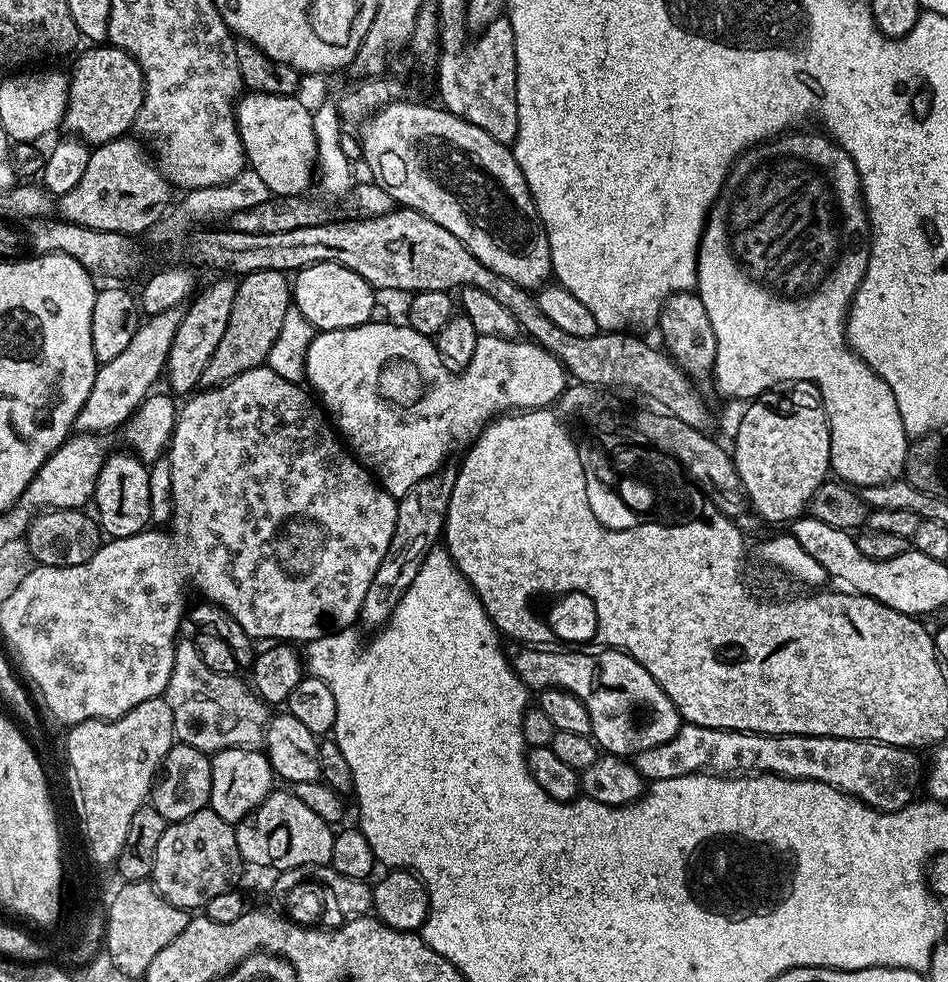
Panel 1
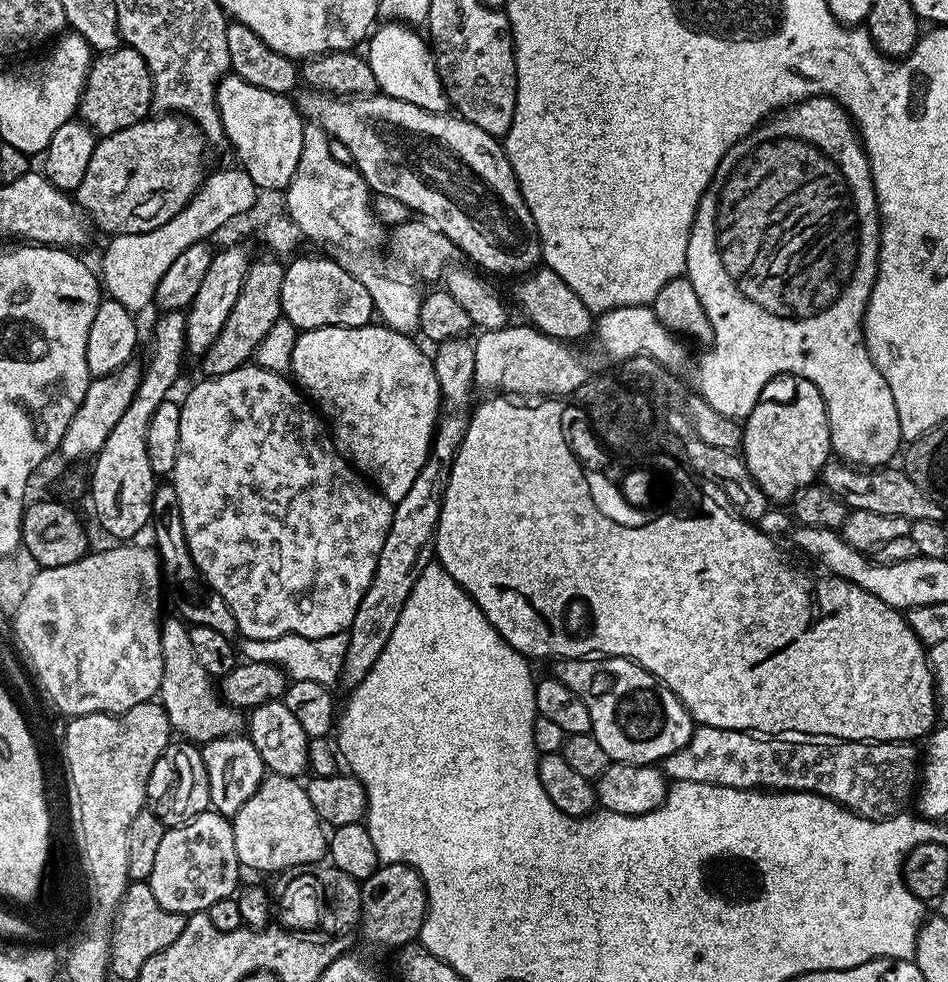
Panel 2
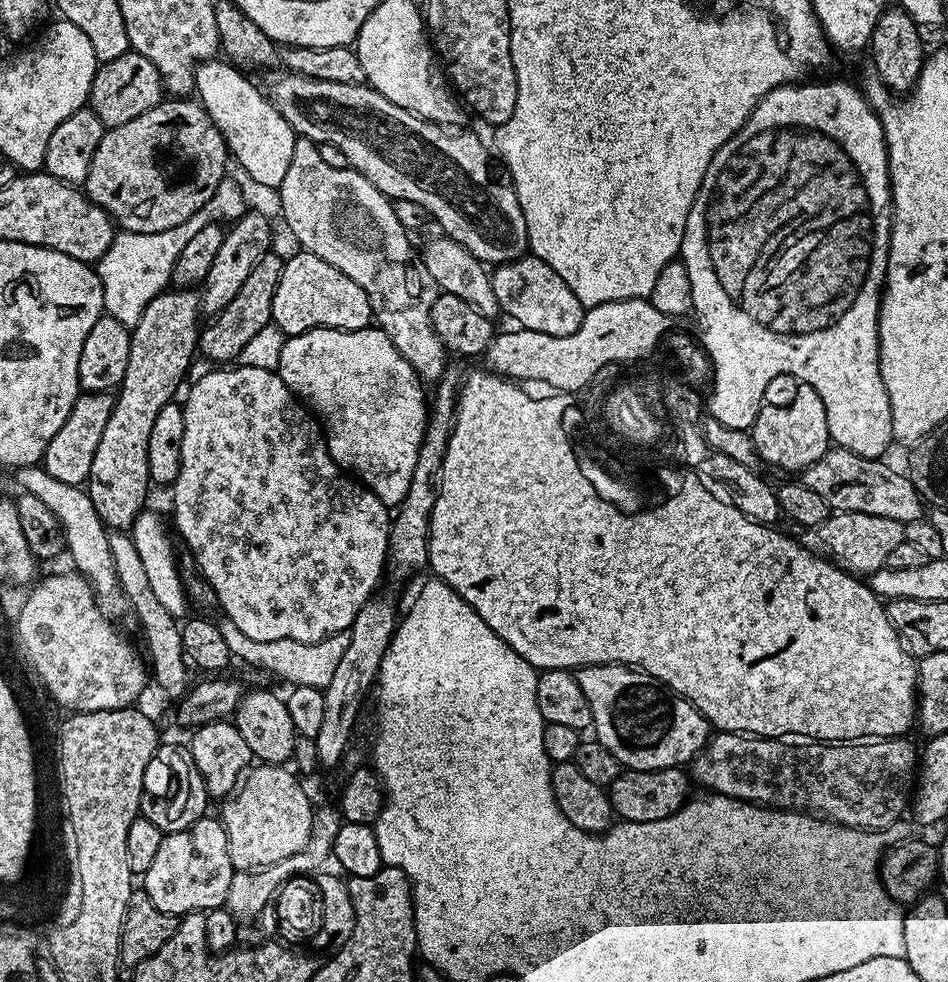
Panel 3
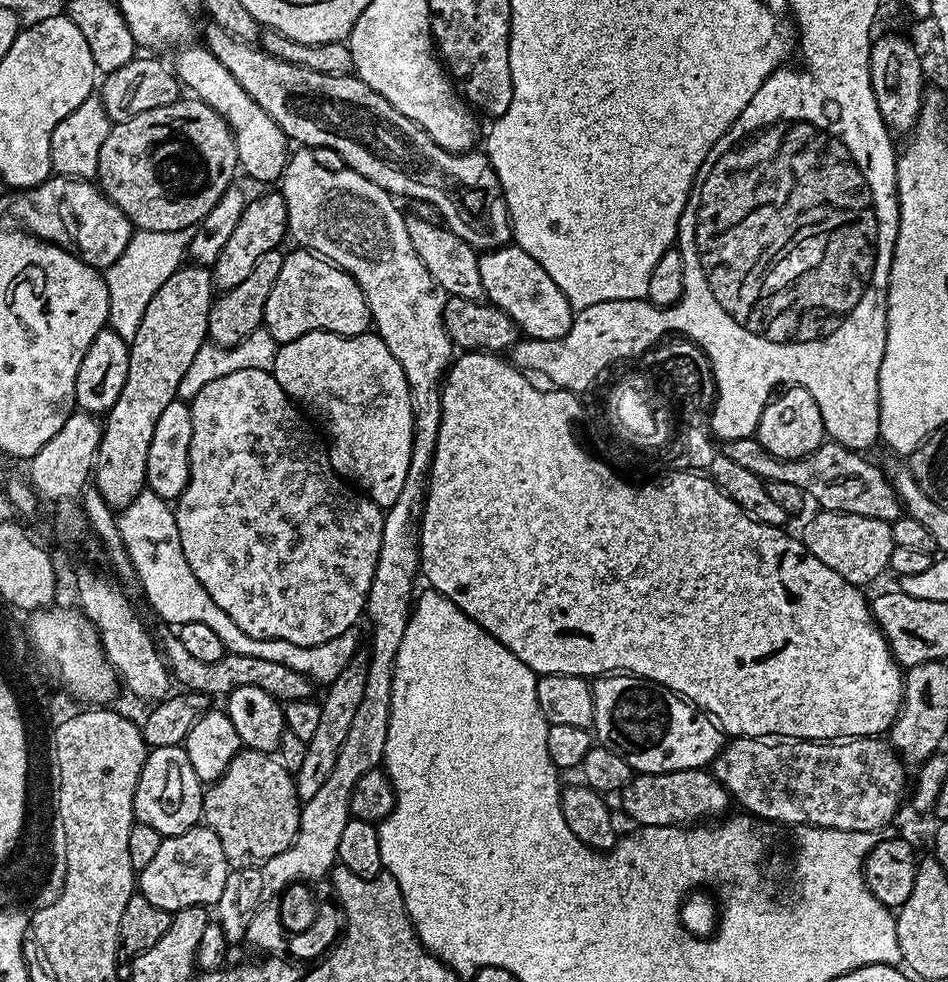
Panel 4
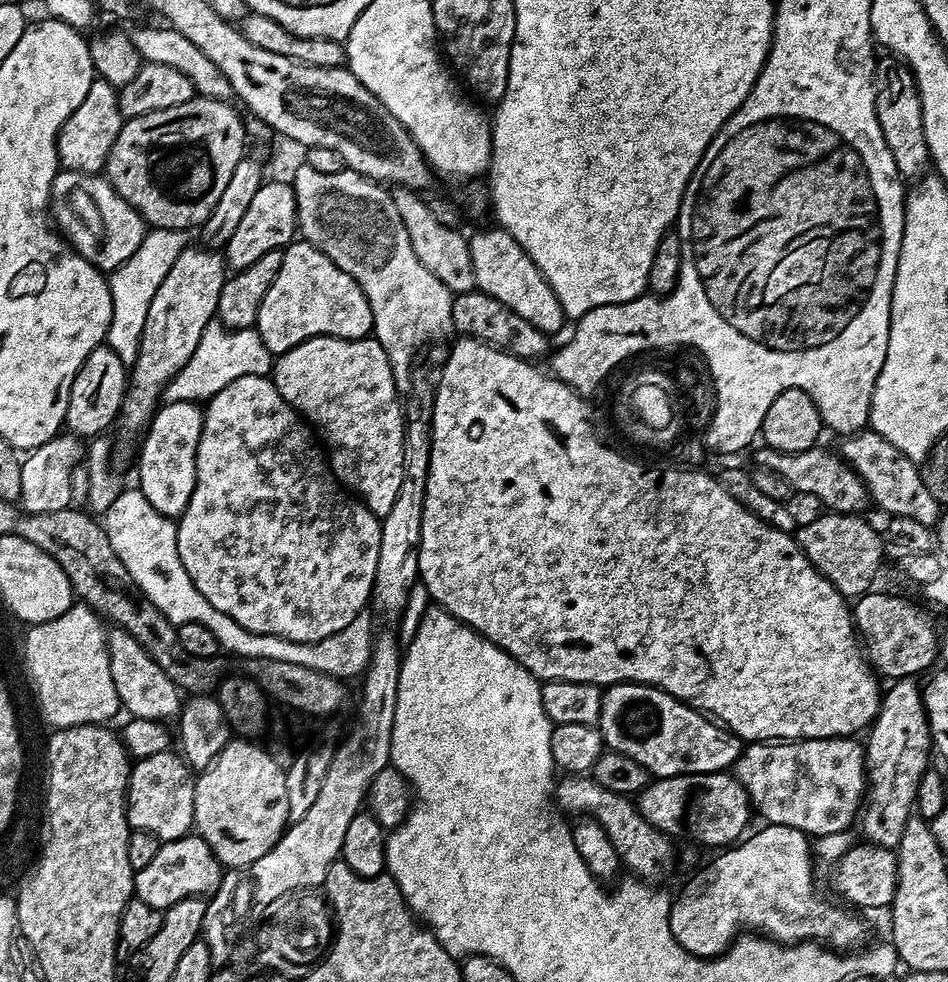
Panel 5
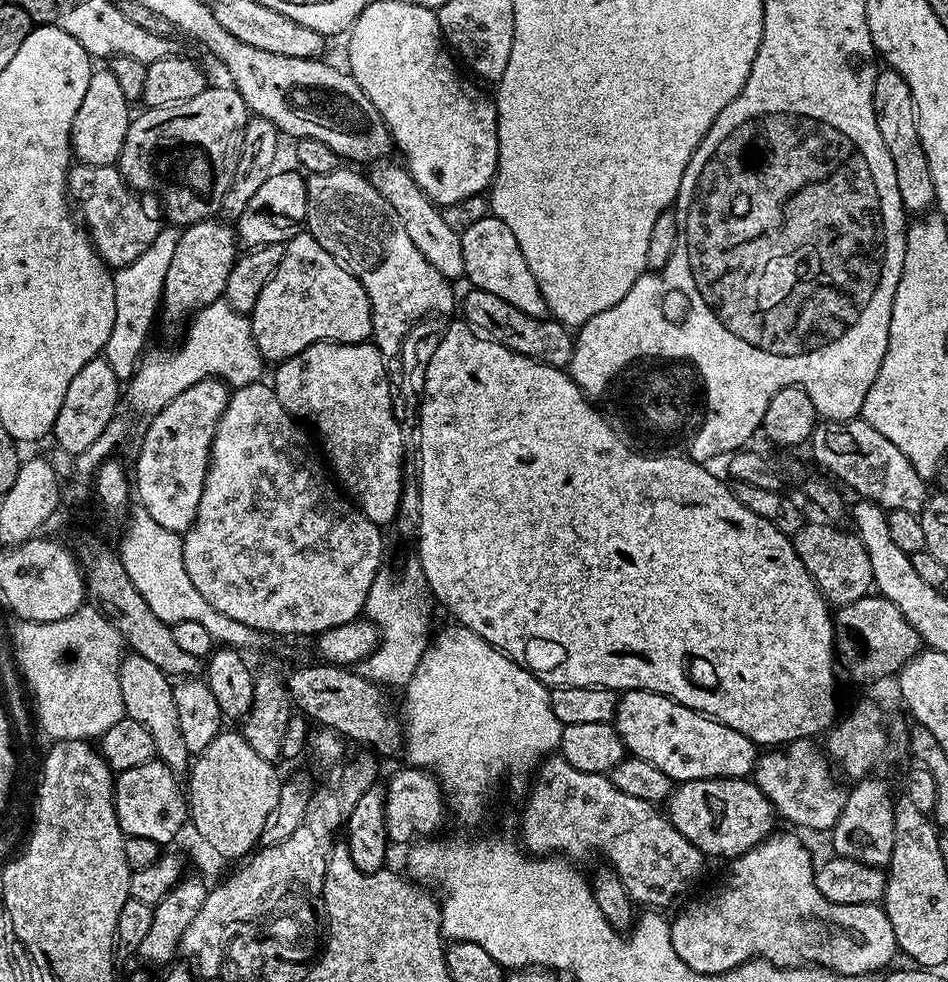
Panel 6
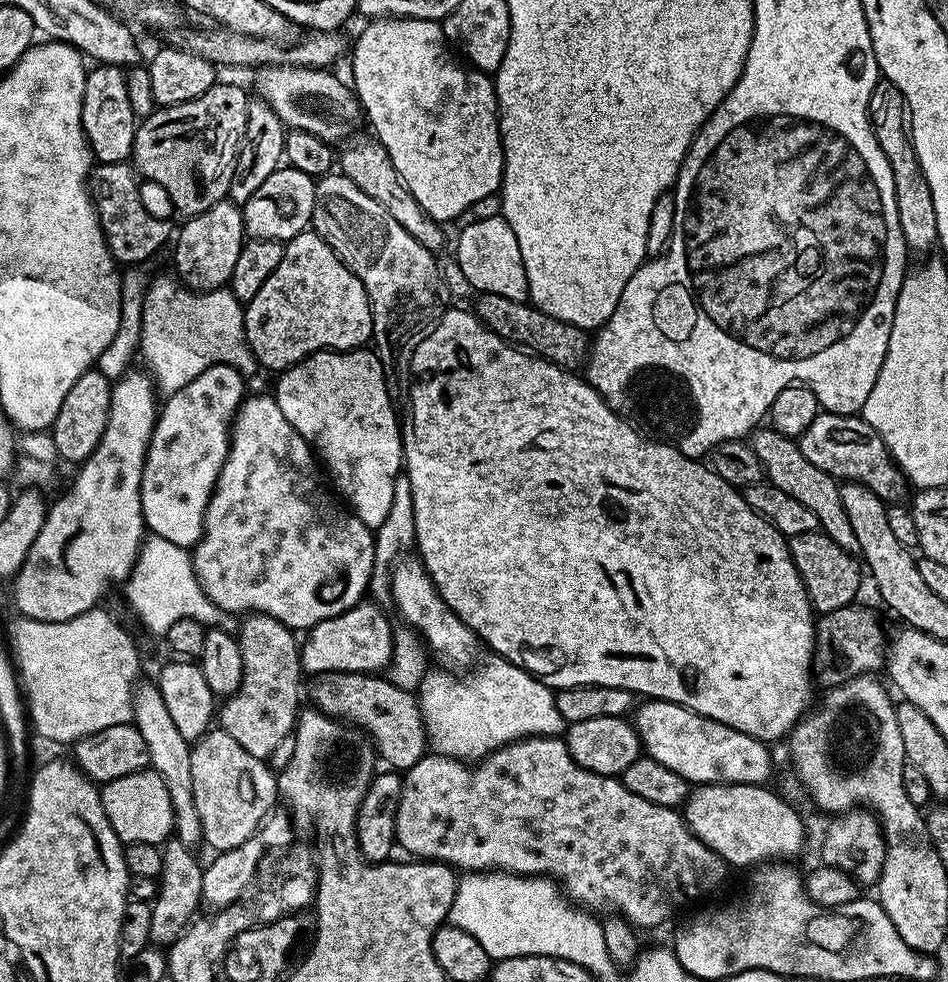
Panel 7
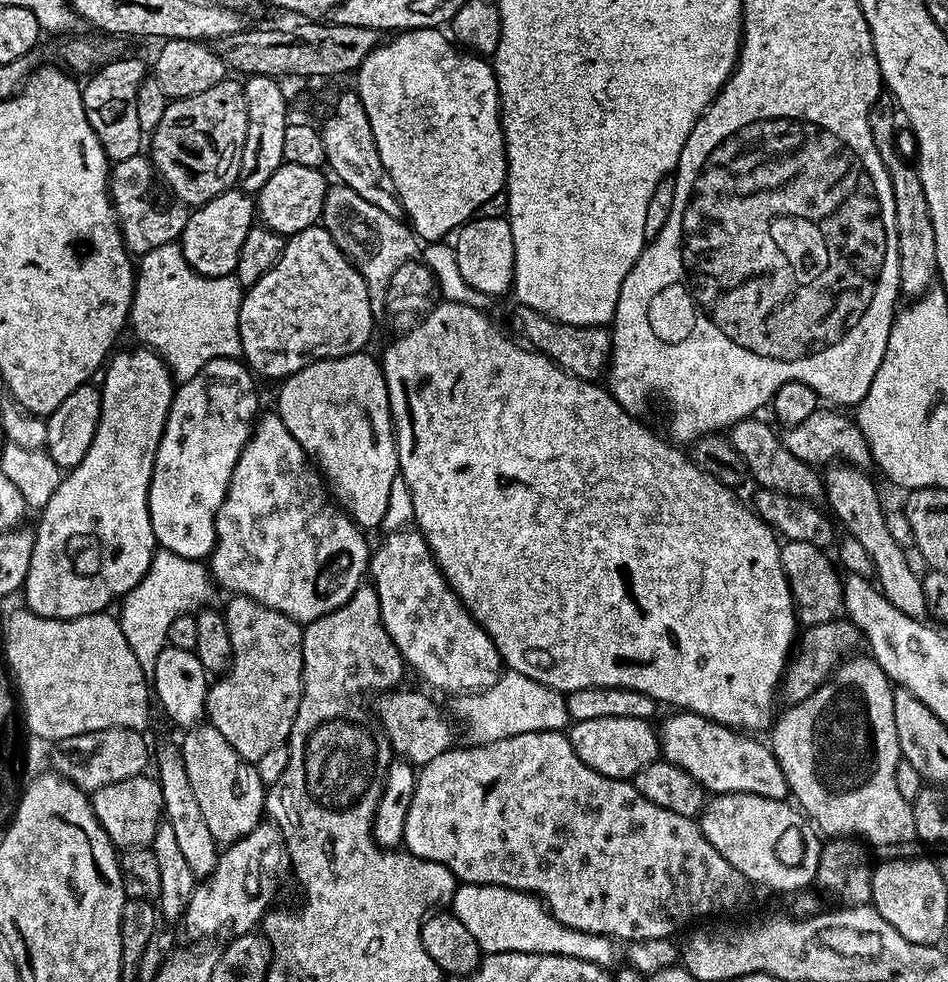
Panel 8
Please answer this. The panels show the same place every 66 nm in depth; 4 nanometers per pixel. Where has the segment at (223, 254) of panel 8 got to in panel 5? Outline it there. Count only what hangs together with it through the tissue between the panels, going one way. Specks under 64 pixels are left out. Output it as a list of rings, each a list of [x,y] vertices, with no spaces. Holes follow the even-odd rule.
[[[184,247],[166,278],[162,278],[162,286],[158,286],[154,298],[150,298],[146,326],[142,326],[140,353],[130,366],[130,383],[118,417],[120,440],[124,444],[130,443],[136,435],[137,439],[152,423],[152,417],[162,403],[165,386],[186,362],[190,362],[190,354],[198,350],[202,330],[206,330],[218,310],[218,294],[222,294],[226,279],[224,258],[219,251],[199,247]]]

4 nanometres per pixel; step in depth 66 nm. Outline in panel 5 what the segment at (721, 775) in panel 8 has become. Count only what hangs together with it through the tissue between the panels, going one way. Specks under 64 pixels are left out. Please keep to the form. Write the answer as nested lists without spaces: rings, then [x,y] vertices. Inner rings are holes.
[[[609,684],[603,689],[602,710],[598,729],[603,743],[613,752],[626,754],[642,765],[653,777],[681,776],[682,774],[706,774],[723,772],[735,765],[742,751],[742,741],[715,719],[696,711],[683,700],[675,700],[669,692],[663,692],[652,684]]]

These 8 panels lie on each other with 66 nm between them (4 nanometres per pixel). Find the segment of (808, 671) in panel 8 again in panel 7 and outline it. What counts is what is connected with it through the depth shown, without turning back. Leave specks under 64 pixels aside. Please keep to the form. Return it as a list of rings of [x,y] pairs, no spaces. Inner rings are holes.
[[[853,602],[842,606],[833,612],[825,612],[815,621],[816,647],[814,649],[814,672],[824,686],[844,684],[849,676],[863,676],[876,674],[886,664],[886,636],[884,640],[884,628],[880,620],[868,608],[859,608],[859,603]]]

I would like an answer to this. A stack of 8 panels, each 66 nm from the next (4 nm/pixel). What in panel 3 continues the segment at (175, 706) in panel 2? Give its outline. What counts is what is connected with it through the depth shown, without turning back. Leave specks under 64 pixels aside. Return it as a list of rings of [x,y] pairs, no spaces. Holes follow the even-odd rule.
[[[115,556],[114,570],[118,574],[118,582],[122,586],[122,590],[128,599],[128,606],[131,615],[136,615],[136,620],[140,623],[140,628],[144,631],[144,640],[148,643],[147,659],[150,661],[150,676],[153,681],[160,683],[160,688],[168,696],[183,697],[184,693],[190,688],[190,679],[188,680],[189,665],[184,657],[184,647],[182,646],[182,638],[180,637],[180,624],[177,617],[170,614],[170,610],[166,610],[166,606],[162,606],[162,602],[158,602],[158,597],[154,594],[154,590],[150,590],[150,581],[146,579],[146,569],[142,567],[142,558],[136,556]]]

